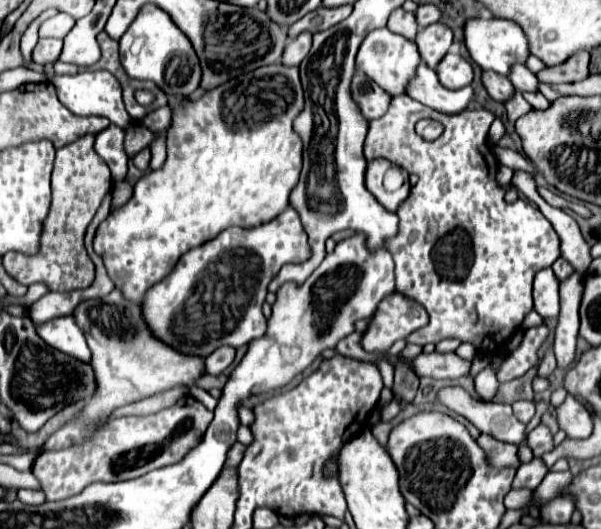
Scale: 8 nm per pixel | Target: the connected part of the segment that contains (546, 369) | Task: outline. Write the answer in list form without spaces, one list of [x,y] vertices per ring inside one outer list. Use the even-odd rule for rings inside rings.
[[[547,350],[547,354],[543,356],[543,360],[541,360],[541,364],[539,364],[539,378],[547,378],[549,374],[553,374],[555,368],[557,368],[557,364],[555,364],[553,350]]]

